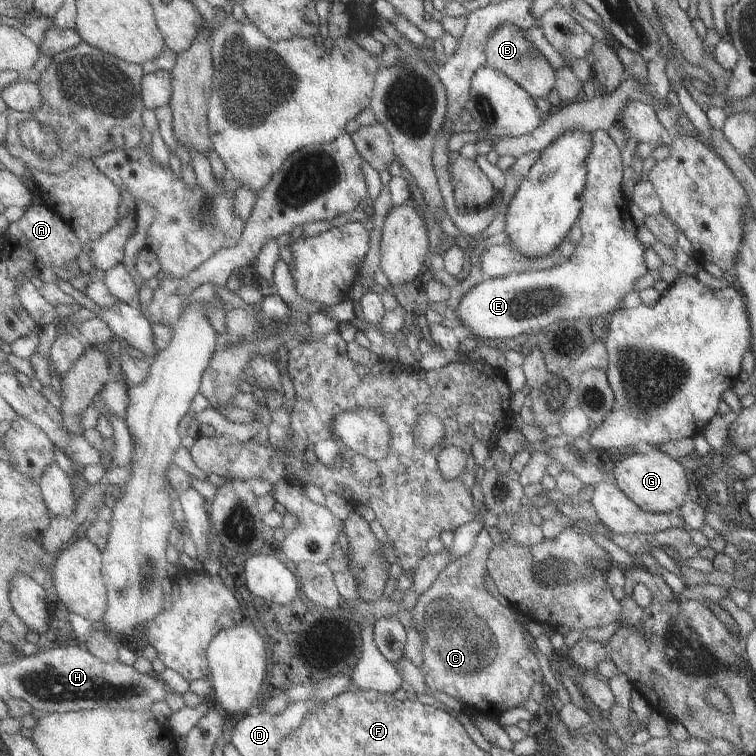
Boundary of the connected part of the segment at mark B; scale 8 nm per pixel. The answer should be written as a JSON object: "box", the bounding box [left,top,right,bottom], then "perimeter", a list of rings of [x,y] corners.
{"box":[483,24,555,99],"perimeter":[[[511,24],[496,27],[486,39],[483,50],[486,65],[519,84],[533,99],[547,98],[555,87],[555,70],[537,46],[524,37],[524,30]]]}

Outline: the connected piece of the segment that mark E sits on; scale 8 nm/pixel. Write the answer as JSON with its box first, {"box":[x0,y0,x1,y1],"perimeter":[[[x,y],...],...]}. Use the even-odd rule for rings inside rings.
{"box":[455,130,651,342],"perimeter":[[[605,130],[591,134],[592,146],[586,159],[586,180],[583,190],[583,208],[576,222],[582,230],[582,240],[575,244],[569,259],[547,269],[533,269],[521,273],[509,272],[496,278],[484,279],[473,286],[461,298],[455,314],[477,339],[499,338],[501,342],[518,334],[548,331],[558,320],[592,318],[603,323],[616,309],[622,307],[622,299],[651,267],[647,257],[651,248],[636,237],[638,228],[629,213],[629,205],[622,190],[623,162],[621,150],[612,142]]]}

